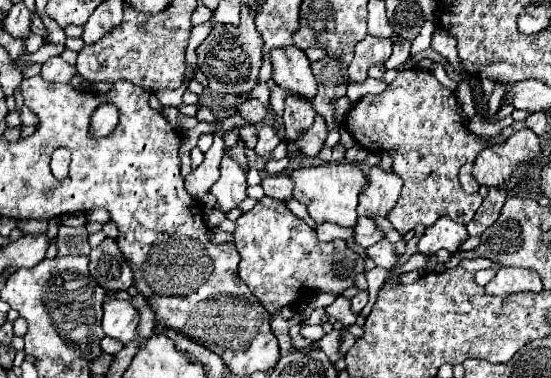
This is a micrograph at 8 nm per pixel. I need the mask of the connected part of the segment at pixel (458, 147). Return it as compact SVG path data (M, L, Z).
M414 68L398 72L395 82L383 94L365 96L353 104L345 126L365 150L393 154L393 172L403 180L403 190L387 220L401 236L417 224L431 226L441 216L449 216L459 224L471 222L483 198L465 194L457 174L487 144L481 136L467 130L455 94L430 71Z

